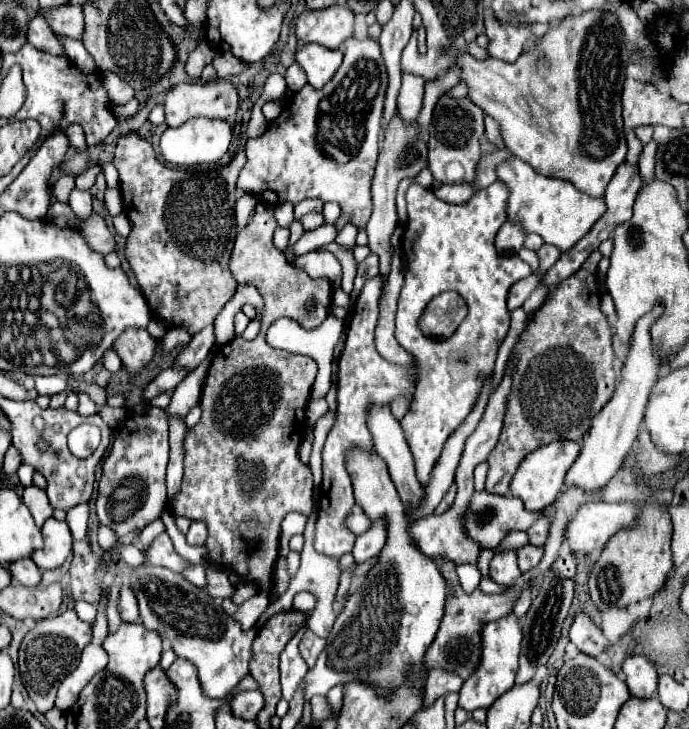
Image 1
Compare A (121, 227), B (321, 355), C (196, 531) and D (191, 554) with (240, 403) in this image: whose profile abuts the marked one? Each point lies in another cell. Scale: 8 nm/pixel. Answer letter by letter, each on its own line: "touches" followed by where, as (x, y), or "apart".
A: apart
B: touches (297, 352)
C: touches (206, 528)
D: touches (208, 552)

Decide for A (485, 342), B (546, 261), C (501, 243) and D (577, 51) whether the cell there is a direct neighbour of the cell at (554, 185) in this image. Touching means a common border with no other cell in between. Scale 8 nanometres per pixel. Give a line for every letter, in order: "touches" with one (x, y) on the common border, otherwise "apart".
A: touches (508, 197)
B: touches (553, 245)
C: touches (519, 225)
D: touches (557, 177)

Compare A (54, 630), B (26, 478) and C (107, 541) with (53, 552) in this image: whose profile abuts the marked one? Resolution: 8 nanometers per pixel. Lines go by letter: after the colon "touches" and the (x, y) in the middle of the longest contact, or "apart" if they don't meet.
A: apart
B: apart
C: apart

